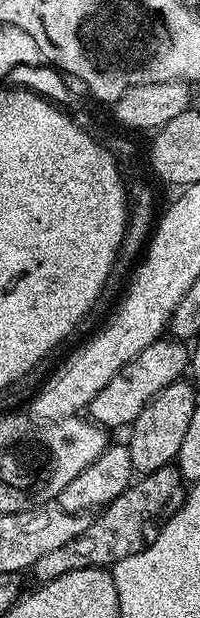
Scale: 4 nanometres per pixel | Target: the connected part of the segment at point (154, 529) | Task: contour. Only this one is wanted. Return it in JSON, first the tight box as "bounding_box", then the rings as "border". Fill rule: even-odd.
{"bounding_box":[31,465,183,583],"border":[[[172,465],[138,477],[118,498],[108,504],[97,520],[95,518],[90,521],[88,528],[79,532],[79,536],[75,536],[75,540],[67,540],[67,544],[63,544],[63,548],[55,548],[55,552],[47,552],[47,556],[39,556],[39,560],[35,560],[35,564],[31,568],[31,574],[37,577],[38,583],[50,582],[52,578],[58,578],[79,568],[88,566],[111,568],[119,560],[127,560],[127,556],[135,556],[139,552],[143,552],[156,540],[157,534],[170,517],[171,511],[178,505],[179,494],[177,498],[177,492],[181,486],[183,486],[183,479]]]}

